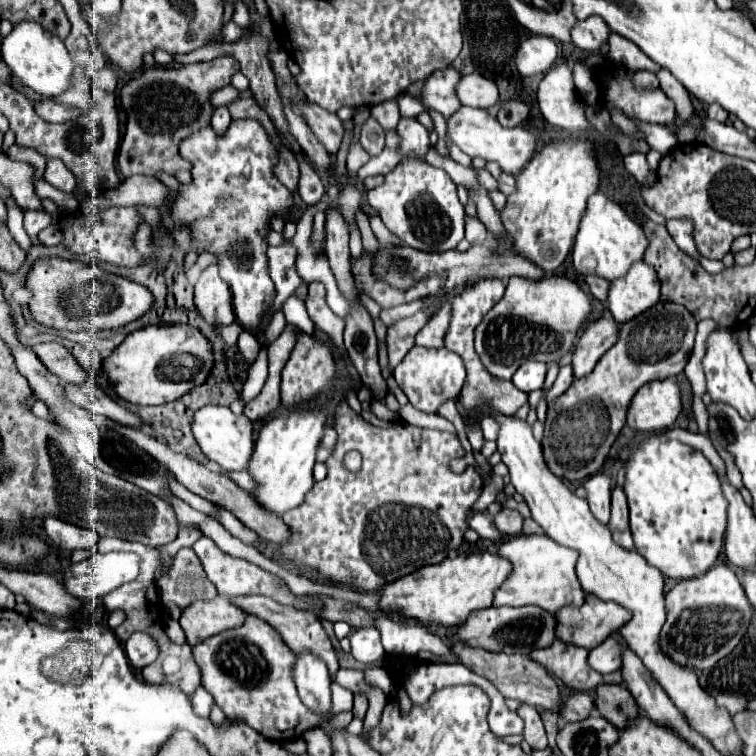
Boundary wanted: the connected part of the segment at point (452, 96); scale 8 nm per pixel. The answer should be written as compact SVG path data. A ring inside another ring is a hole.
M452 66L438 70L426 78L426 86L422 92L422 104L424 108L434 108L446 118L450 118L454 112L460 110L462 102L458 102L456 86L460 82L462 74L454 70Z

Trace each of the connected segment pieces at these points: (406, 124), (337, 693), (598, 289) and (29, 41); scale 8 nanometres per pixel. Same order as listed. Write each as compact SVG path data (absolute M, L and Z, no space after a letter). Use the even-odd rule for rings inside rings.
M400 118L398 126L396 126L400 138L402 138L402 152L404 154L418 154L418 156L424 156L428 146L430 146L430 140L428 140L428 130L416 120L416 118Z
M332 684L332 714L344 710L352 710L352 692L338 684Z
M586 276L586 284L592 292L594 298L598 298L600 302L606 302L608 298L608 288L610 288L610 282L608 280L602 280L598 276Z
M34 22L16 24L14 30L2 40L2 60L24 86L32 88L36 94L42 94L46 98L64 94L74 82L76 64L68 54L64 42L56 36L50 36L50 32L46 32L40 24Z

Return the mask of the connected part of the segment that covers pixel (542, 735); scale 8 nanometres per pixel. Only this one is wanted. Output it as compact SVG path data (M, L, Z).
M522 704L518 708L518 714L522 716L524 720L524 740L534 748L534 750L544 750L548 746L548 740L546 740L546 732L544 732L544 726L542 726L542 720L540 720L540 714L536 712L534 706L530 704Z

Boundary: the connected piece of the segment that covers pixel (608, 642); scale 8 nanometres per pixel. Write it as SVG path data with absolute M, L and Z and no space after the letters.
M620 636L606 638L598 648L590 650L588 666L602 676L618 670L620 668L620 652L624 646L626 646L626 642Z

